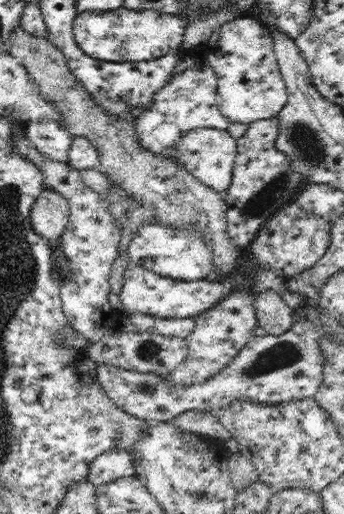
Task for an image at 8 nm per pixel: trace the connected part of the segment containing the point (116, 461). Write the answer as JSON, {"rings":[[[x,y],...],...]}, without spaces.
{"rings":[[[111,448],[99,454],[89,466],[88,480],[95,486],[113,482],[117,478],[133,477],[135,475],[134,461],[129,450]]]}

